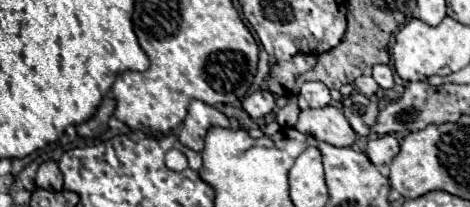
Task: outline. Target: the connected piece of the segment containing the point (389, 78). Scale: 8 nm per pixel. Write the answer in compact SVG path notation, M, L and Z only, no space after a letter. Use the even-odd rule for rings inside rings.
M384 64L374 66L372 78L380 84L380 88L392 88L394 86L394 72L390 66L384 66Z

